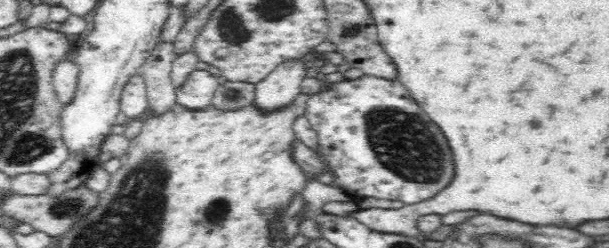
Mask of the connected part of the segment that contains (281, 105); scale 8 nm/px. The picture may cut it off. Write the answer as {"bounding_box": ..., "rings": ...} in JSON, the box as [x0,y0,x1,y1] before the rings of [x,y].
{"bounding_box":[252,61,304,116],"rings":[[[300,61],[279,64],[253,84],[252,108],[261,116],[287,109],[299,97],[304,79]]]}

